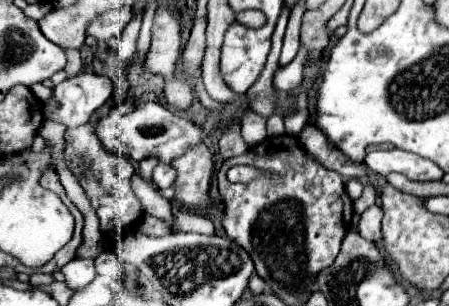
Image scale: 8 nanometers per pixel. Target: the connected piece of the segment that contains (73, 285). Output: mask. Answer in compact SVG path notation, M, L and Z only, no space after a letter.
M75 258L63 270L67 286L71 290L83 290L95 278L95 260L93 258Z

